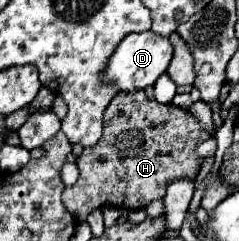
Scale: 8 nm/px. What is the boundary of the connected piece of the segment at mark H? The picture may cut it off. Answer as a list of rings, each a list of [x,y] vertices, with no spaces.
[[[137,91],[133,95],[115,95],[111,103],[105,109],[103,115],[103,135],[93,147],[85,147],[83,153],[77,159],[79,167],[79,179],[75,185],[65,187],[63,191],[63,203],[65,207],[75,215],[77,221],[85,221],[87,215],[99,207],[111,205],[121,209],[141,209],[149,203],[163,199],[165,187],[177,179],[195,179],[201,167],[201,157],[197,155],[197,147],[201,141],[209,139],[209,133],[201,129],[197,119],[173,105],[161,105],[155,99],[149,99],[145,91]]]

